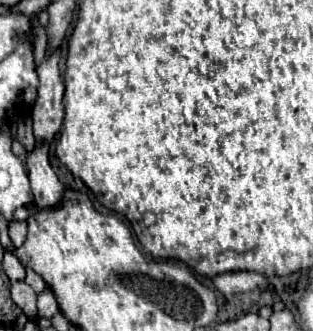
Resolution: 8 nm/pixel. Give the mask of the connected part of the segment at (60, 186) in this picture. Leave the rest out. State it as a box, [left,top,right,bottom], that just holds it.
[27,144,65,210]

